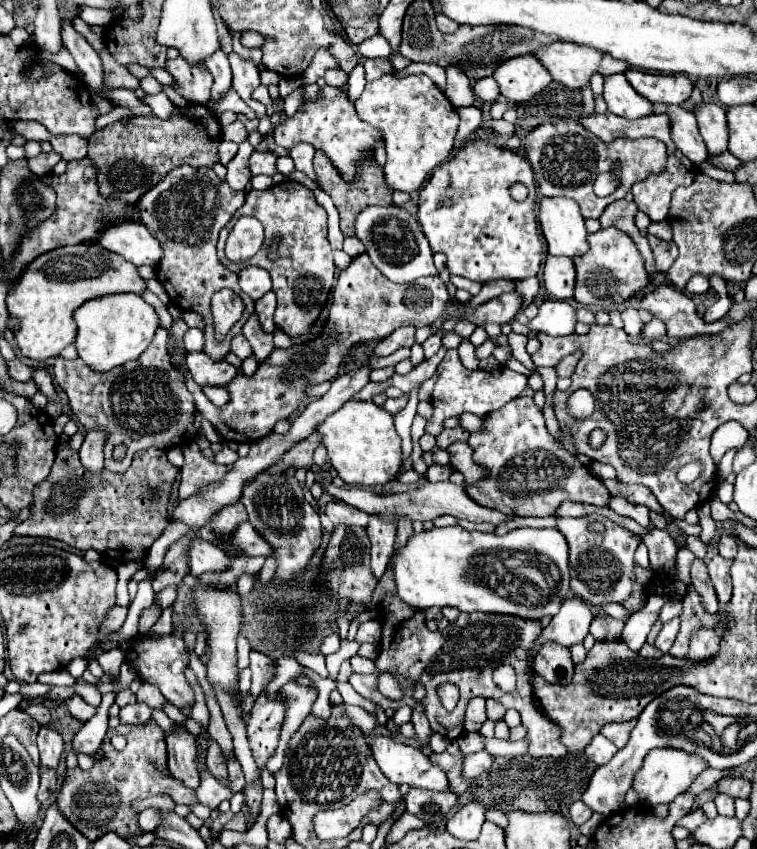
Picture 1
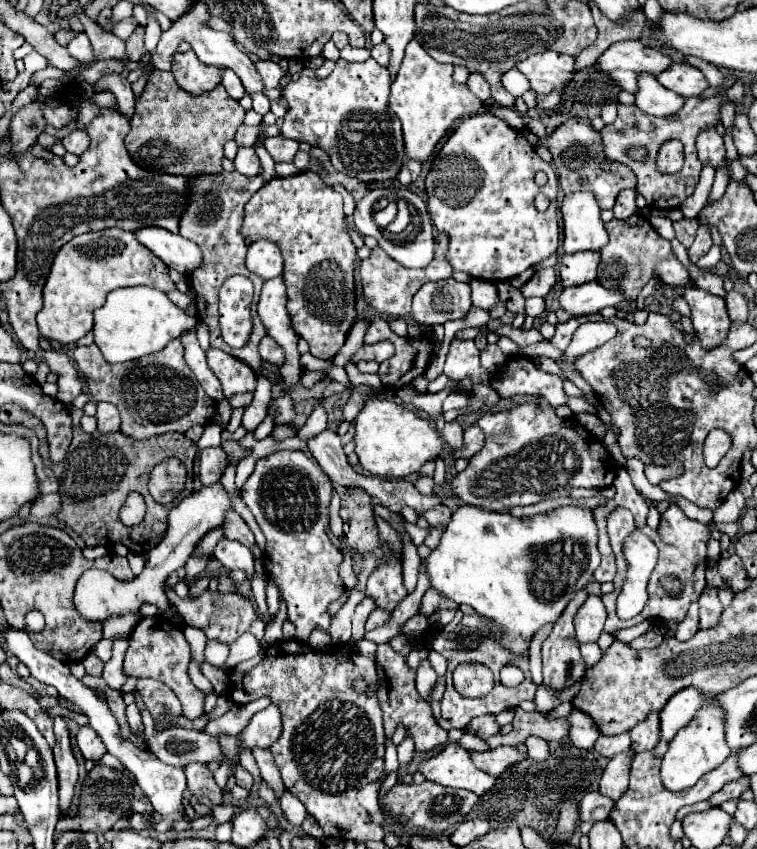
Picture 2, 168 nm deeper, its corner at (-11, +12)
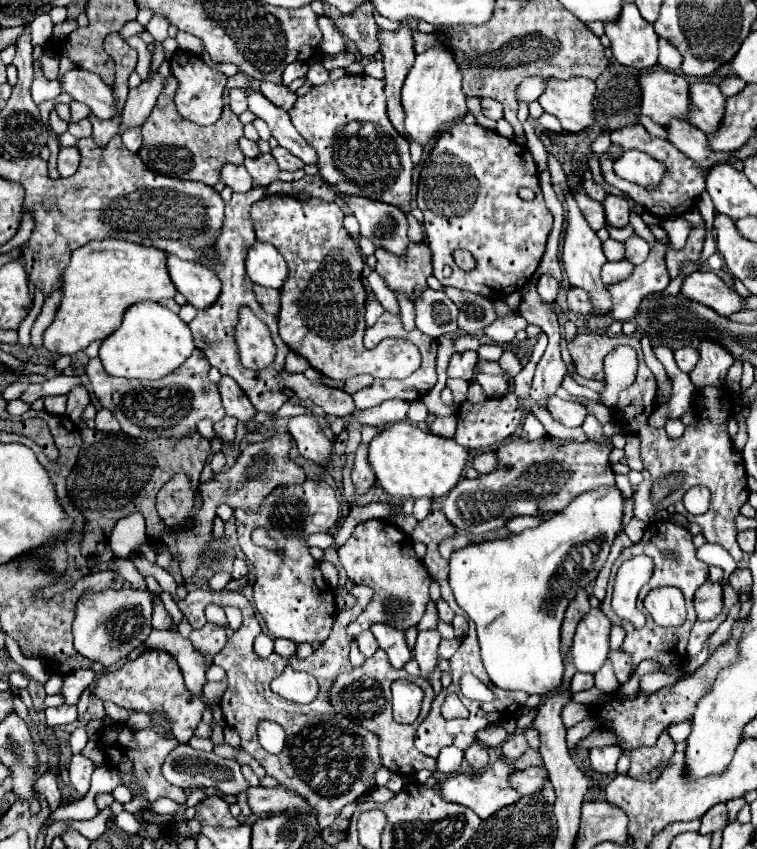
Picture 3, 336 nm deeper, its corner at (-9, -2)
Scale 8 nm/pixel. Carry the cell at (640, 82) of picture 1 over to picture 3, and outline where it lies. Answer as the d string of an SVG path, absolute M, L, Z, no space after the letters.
M696 82L690 86L690 122L704 134L716 134L726 110L726 96L718 84Z

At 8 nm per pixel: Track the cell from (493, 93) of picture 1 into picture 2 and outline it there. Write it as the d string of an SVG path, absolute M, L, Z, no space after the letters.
M512 68L512 70L508 70L508 72L502 74L502 86L504 86L514 98L518 98L518 96L522 96L526 90L530 90L528 80L526 80L524 74L520 74L520 70L516 70L516 68Z

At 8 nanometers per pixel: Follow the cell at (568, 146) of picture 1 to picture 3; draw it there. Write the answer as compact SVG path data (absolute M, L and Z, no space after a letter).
M578 186L578 190L574 192L574 200L578 202L578 208L580 208L582 216L586 218L586 222L590 224L590 228L594 232L598 232L606 224L602 204L598 204L596 200L590 200L590 196L586 196L586 192L582 192L582 186Z

